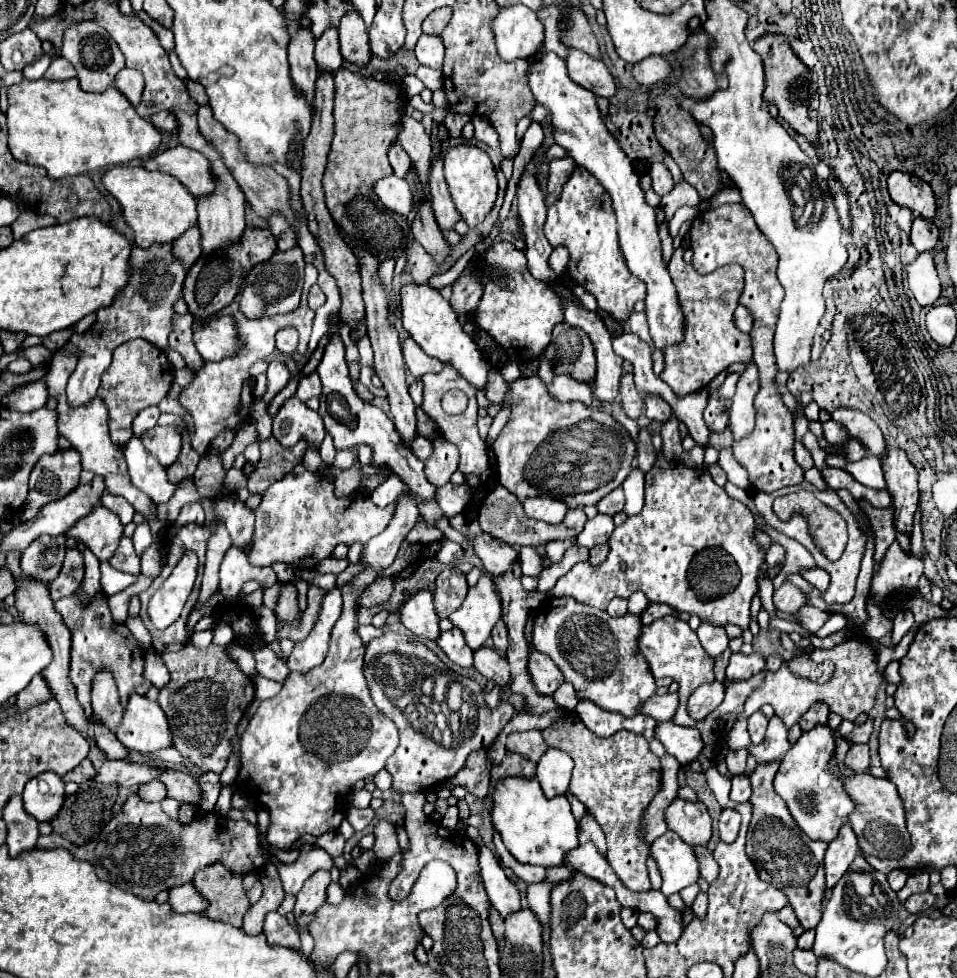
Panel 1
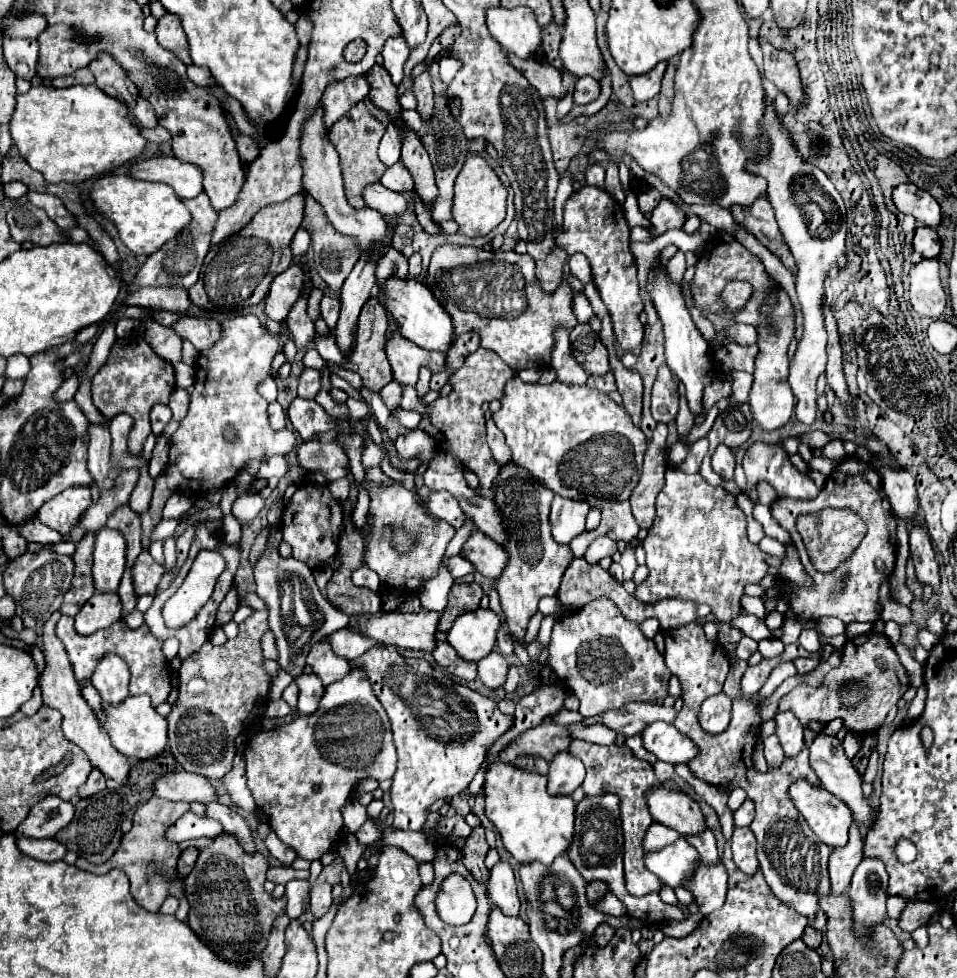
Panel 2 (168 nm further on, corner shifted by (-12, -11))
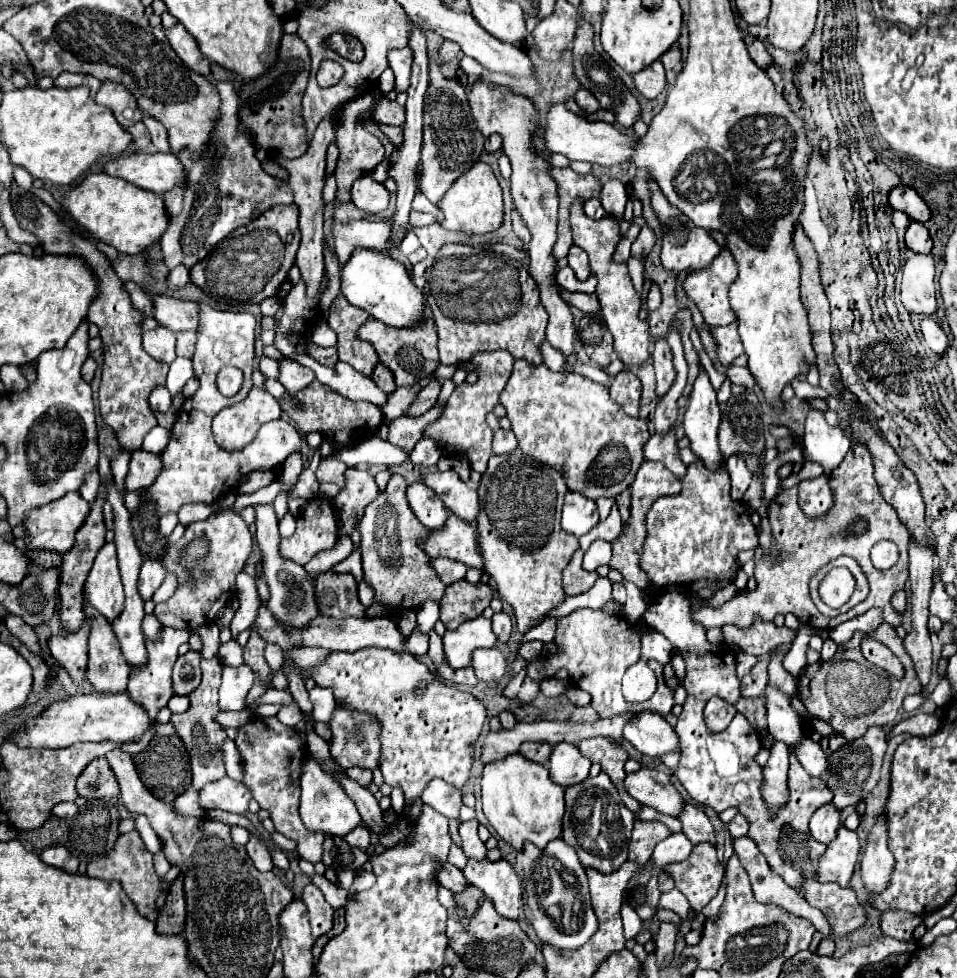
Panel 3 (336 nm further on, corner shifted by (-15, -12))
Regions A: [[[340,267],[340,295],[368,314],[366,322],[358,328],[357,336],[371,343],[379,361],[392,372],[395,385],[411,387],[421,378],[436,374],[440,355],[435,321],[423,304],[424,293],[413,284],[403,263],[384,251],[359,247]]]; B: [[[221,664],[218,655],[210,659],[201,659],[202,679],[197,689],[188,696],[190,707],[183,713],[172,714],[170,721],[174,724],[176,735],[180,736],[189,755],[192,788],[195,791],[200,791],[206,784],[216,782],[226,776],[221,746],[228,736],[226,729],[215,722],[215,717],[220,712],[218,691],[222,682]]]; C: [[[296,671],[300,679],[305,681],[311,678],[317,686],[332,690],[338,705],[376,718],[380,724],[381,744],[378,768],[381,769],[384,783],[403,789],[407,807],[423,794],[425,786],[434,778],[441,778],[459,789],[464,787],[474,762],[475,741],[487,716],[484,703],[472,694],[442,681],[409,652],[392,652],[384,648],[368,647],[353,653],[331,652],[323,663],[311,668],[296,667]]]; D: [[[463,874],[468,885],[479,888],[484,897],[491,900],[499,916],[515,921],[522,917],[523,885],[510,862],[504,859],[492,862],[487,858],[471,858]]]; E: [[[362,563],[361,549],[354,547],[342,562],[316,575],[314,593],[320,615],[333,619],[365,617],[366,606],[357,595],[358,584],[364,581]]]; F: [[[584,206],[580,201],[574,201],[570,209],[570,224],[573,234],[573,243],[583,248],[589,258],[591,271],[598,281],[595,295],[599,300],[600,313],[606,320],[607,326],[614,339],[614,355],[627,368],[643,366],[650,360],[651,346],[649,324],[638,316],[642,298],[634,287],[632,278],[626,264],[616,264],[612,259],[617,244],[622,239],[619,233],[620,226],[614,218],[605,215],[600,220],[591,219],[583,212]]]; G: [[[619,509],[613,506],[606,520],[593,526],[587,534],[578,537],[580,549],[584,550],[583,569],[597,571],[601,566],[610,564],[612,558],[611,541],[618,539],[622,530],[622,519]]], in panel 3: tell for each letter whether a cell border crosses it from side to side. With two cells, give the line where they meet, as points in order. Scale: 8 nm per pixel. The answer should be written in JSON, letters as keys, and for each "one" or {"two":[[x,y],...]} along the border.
{"A":{"two":[[368,315],[370,314],[388,326],[394,327],[413,326],[428,315]]},"B":"one","C":"one","D":"one","E":{"two":[[331,569],[341,573],[348,572],[358,583]]},"F":"one","G":{"two":[[609,543],[605,539],[597,538],[585,551]]}}

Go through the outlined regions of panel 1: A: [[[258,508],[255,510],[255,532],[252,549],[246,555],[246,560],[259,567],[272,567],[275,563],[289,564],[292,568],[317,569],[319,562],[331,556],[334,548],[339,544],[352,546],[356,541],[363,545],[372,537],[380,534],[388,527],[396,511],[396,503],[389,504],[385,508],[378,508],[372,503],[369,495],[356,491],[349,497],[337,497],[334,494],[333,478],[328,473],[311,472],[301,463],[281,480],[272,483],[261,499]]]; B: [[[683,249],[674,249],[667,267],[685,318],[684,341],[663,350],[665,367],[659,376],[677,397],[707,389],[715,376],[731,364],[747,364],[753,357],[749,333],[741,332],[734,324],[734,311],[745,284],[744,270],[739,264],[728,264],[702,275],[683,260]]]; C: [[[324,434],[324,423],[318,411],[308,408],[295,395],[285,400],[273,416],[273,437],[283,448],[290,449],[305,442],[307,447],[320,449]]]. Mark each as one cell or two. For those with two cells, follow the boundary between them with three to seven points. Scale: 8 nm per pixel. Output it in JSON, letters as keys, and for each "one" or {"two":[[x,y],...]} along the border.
{"A":"one","B":"one","C":"one"}

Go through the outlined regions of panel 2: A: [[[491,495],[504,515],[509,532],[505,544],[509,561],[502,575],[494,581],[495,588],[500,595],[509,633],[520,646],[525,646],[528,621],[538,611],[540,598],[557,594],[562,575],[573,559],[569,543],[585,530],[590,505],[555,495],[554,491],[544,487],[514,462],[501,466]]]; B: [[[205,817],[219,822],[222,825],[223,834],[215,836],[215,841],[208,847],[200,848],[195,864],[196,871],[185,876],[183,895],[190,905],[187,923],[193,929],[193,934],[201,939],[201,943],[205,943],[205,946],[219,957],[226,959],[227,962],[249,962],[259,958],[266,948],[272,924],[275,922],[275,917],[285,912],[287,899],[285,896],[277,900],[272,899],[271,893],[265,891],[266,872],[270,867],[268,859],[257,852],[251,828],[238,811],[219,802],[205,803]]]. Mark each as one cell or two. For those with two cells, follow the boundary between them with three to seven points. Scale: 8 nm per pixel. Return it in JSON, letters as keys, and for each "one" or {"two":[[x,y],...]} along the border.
{"A":{"two":[[555,495],[550,503],[548,513],[551,536],[557,542],[568,545]]},"B":{"two":[[223,832],[233,834],[247,853],[256,852]]}}

